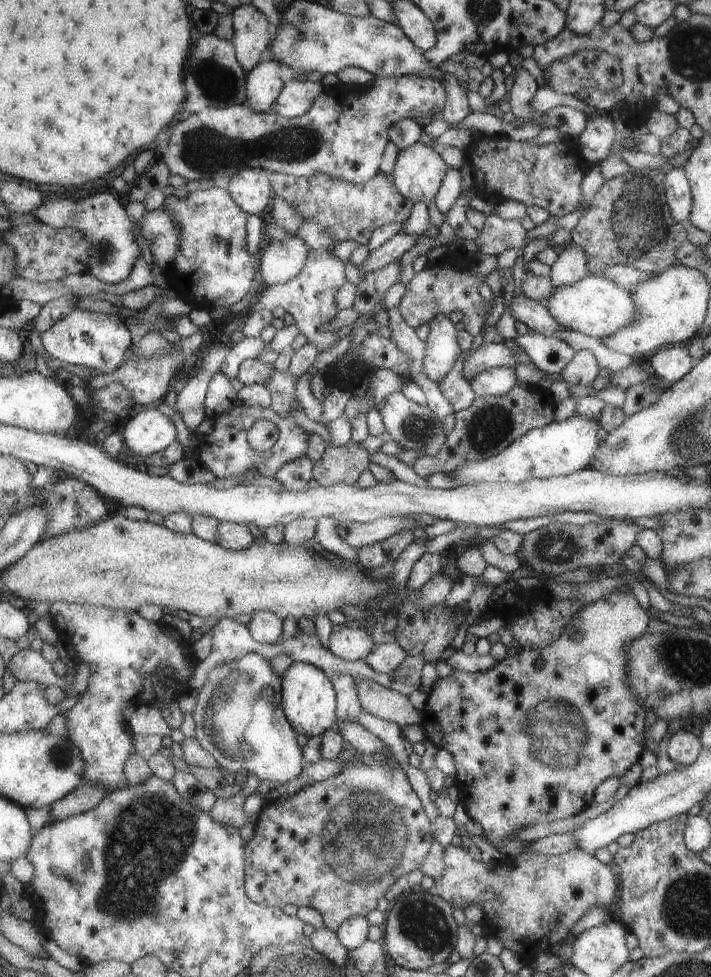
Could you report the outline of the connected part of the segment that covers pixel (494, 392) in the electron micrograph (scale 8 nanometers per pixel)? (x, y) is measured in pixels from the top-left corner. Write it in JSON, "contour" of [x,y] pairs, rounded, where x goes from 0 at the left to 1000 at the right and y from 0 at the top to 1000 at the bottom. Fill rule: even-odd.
{"contour":[[[691,376],[664,389],[674,406],[707,405],[727,395],[727,383],[719,376]]]}

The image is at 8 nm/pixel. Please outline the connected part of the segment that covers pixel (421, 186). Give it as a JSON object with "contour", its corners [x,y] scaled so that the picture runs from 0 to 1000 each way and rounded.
{"contour":[[[586,144],[560,157],[553,174],[557,187],[567,201],[584,208],[606,207],[633,173],[612,153]]]}

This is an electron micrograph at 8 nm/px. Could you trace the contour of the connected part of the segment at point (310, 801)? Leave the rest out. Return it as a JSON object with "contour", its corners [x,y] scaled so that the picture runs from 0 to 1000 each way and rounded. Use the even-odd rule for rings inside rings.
{"contour":[[[502,770],[489,779],[485,779],[482,788],[466,793],[464,797],[425,807],[399,820],[376,822],[360,843],[359,856],[346,865],[346,914],[353,921],[381,929],[398,929],[401,925],[415,925],[421,929],[439,927],[456,938],[459,949],[474,955],[480,945],[485,942],[502,937],[516,938],[522,931],[530,930],[534,921],[544,915],[547,907],[553,903],[558,903],[558,899],[595,886],[612,859],[609,840],[603,839],[598,825],[595,825],[592,817],[586,815],[586,811],[581,809],[572,791],[567,787],[544,783],[544,776],[550,776],[550,774],[536,774],[536,772],[515,774],[515,772]]]}

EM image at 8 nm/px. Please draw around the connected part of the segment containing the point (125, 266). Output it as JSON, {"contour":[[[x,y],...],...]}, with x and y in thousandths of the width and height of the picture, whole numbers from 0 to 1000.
{"contour":[[[131,199],[117,205],[77,203],[45,215],[51,225],[77,233],[103,232],[121,240],[128,249],[125,280],[134,291],[156,291],[174,288],[186,278],[198,254],[187,242],[187,225],[181,223],[176,209],[169,201],[156,199]]]}

